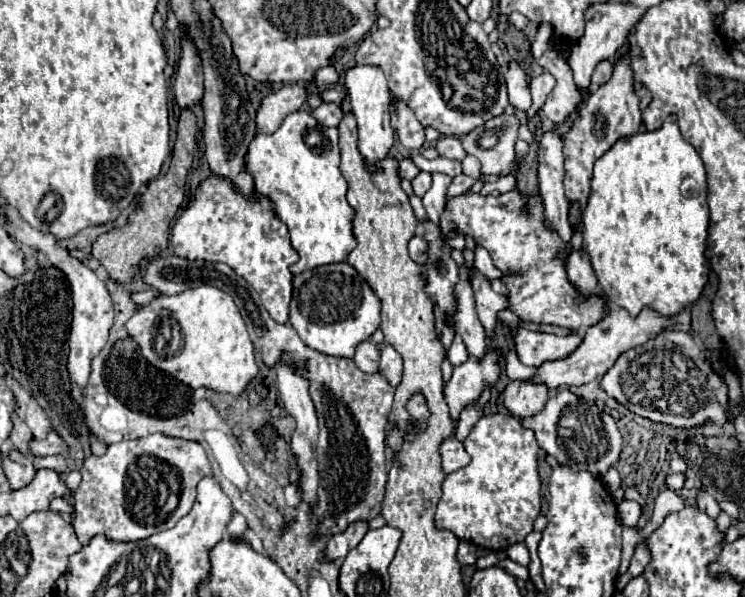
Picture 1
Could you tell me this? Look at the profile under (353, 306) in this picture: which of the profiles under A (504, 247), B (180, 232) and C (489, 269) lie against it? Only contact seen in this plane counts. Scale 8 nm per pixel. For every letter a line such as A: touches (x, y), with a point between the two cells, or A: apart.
A: apart
B: touches (290, 300)
C: apart

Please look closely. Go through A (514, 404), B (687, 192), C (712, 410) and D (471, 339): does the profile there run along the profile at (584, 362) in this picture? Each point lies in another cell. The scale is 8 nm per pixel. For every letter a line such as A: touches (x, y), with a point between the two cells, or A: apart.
A: touches (541, 382)
B: touches (642, 310)
C: touches (629, 350)
D: apart

